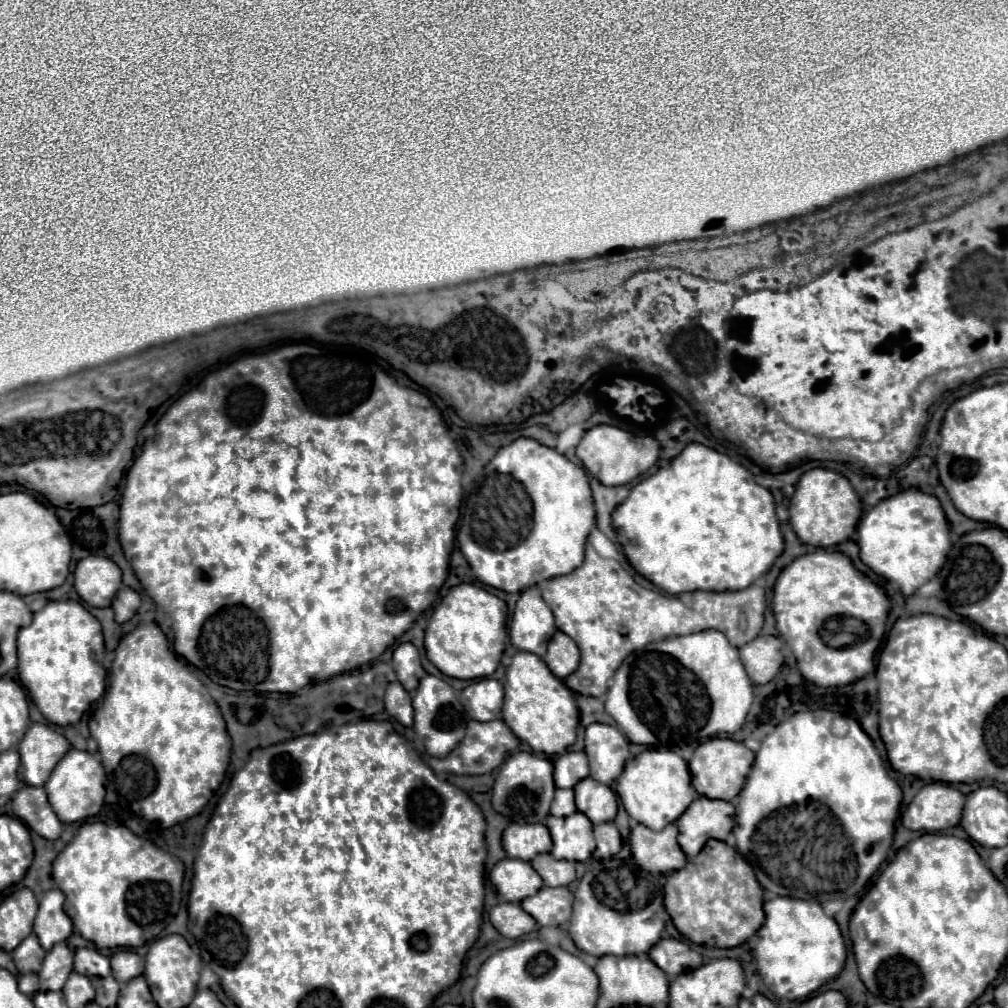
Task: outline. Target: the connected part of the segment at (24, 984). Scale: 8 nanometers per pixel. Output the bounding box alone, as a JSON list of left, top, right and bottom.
[17,972,39,996]

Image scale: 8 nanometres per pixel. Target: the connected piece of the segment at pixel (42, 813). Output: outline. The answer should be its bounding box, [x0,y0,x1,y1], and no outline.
[13,786,61,840]

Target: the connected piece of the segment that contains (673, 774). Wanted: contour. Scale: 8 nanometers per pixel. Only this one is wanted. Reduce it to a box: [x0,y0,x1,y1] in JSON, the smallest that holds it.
[615,750,699,830]

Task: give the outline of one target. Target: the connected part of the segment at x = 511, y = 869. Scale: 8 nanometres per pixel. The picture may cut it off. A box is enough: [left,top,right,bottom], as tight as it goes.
[489,858,543,902]

